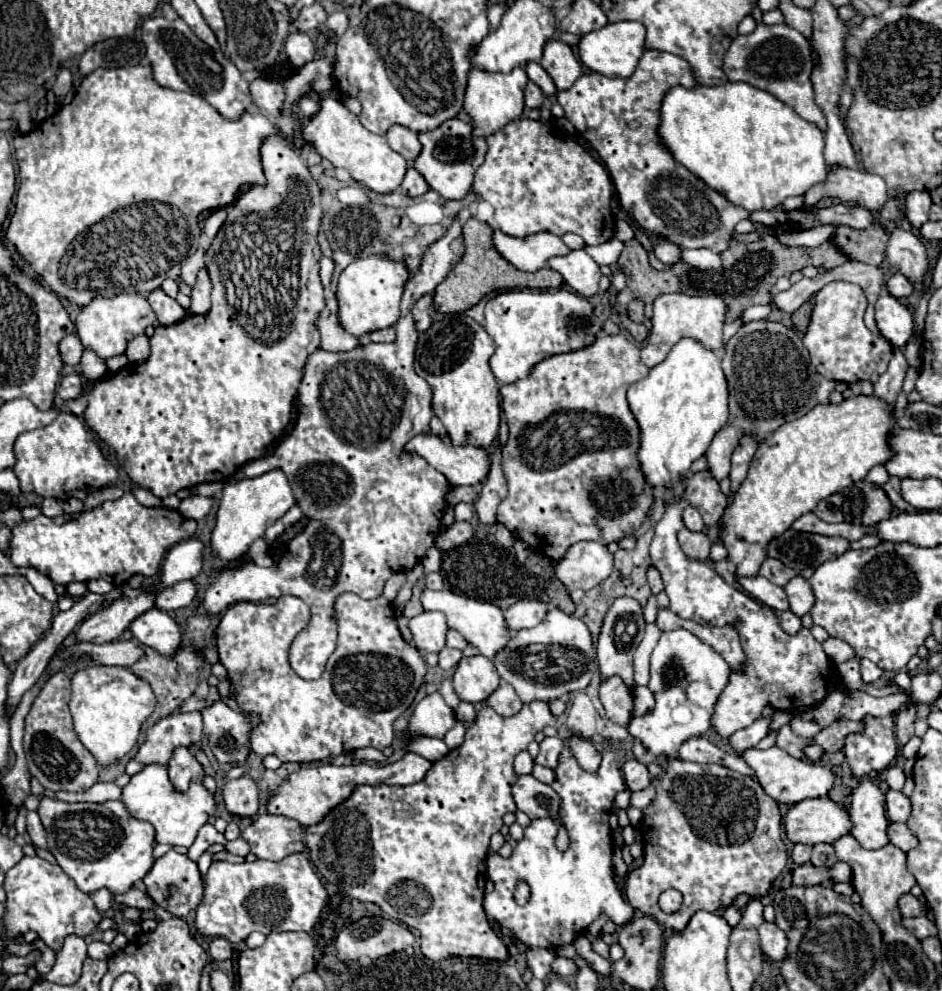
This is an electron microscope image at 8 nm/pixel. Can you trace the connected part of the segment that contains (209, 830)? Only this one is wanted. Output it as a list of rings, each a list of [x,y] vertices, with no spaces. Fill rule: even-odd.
[[[206,823],[198,832],[198,835],[194,841],[194,843],[189,847],[189,853],[187,853],[187,857],[191,859],[191,861],[197,861],[199,859],[199,855],[207,849],[210,845],[215,843],[224,845],[227,842],[224,835],[218,833],[217,831],[213,831],[213,825],[210,823]]]

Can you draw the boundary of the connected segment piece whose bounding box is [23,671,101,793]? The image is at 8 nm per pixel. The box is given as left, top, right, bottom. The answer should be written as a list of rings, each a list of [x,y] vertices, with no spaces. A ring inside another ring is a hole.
[[[53,673],[47,683],[41,687],[39,695],[35,697],[27,717],[25,717],[25,737],[23,749],[27,755],[27,767],[33,777],[49,791],[75,791],[83,793],[99,779],[101,767],[97,765],[95,757],[83,747],[79,741],[71,713],[69,713],[69,699],[71,699],[71,681],[65,673]]]

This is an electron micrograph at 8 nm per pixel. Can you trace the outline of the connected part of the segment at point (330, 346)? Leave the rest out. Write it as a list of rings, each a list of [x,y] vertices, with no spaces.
[[[331,299],[325,303],[317,319],[317,329],[321,333],[321,349],[325,351],[351,351],[359,347],[359,339],[343,331],[337,319],[337,307],[331,307]]]

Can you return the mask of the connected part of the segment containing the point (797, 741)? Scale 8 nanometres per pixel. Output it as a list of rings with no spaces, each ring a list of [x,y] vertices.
[[[783,725],[779,729],[779,733],[777,733],[777,743],[775,745],[779,749],[783,749],[785,753],[789,753],[793,759],[803,759],[803,747],[805,747],[805,743],[807,743],[807,739],[791,733],[789,725]]]

